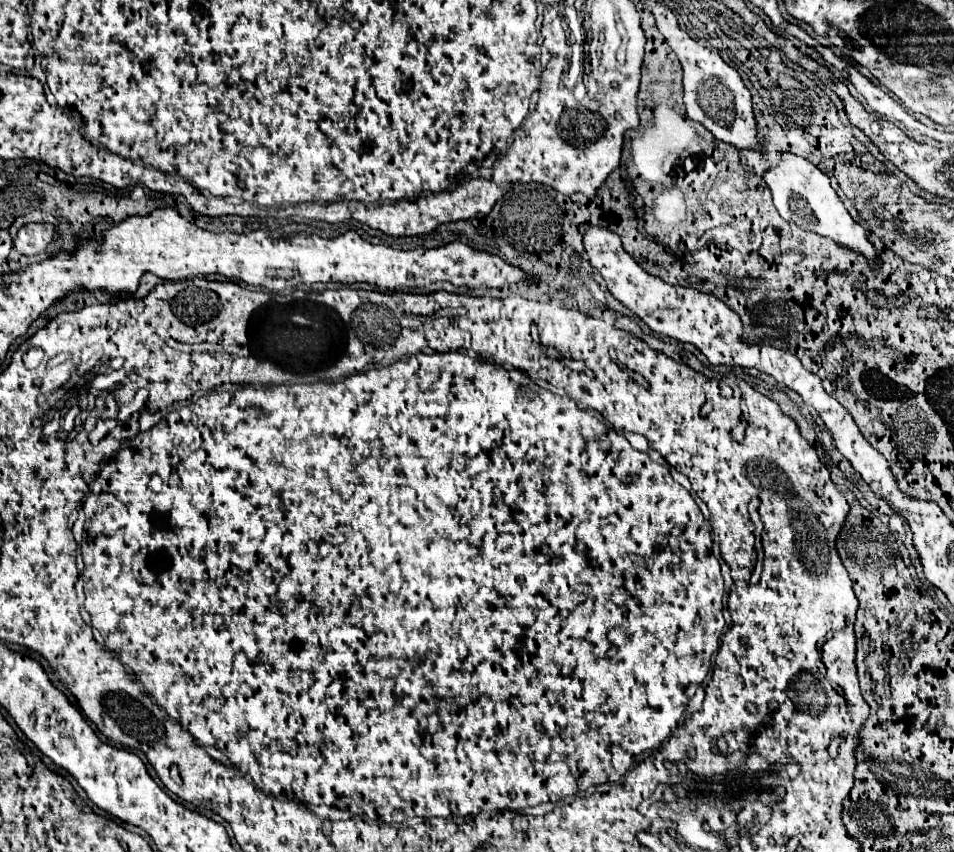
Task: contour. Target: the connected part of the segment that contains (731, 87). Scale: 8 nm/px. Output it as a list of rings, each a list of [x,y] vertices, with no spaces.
[[[644,1],[652,15],[656,17],[656,25],[660,33],[666,37],[668,45],[676,53],[678,61],[684,69],[684,105],[690,119],[702,123],[716,139],[736,147],[736,149],[750,149],[750,151],[762,151],[760,141],[756,139],[756,121],[752,113],[752,95],[742,83],[738,71],[724,63],[718,53],[708,51],[706,47],[698,45],[698,41],[690,39],[680,27],[674,17],[674,13],[660,3]]]

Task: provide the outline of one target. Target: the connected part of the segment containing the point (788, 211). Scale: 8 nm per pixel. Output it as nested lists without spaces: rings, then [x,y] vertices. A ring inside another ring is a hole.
[[[782,153],[778,167],[764,173],[764,181],[770,187],[774,205],[776,205],[776,209],[784,221],[794,223],[804,231],[812,231],[812,233],[818,233],[822,237],[830,237],[840,247],[860,253],[868,261],[870,269],[880,267],[878,251],[868,241],[864,227],[850,217],[850,213],[842,205],[840,197],[832,189],[828,175],[822,173],[814,163],[810,163],[798,155],[792,155],[792,153]]]

